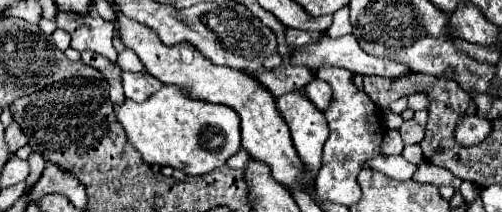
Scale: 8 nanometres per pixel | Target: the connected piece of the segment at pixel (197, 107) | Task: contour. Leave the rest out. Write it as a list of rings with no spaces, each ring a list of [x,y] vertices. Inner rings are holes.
[[[171,85],[161,87],[143,103],[125,99],[123,105],[115,107],[115,115],[147,165],[169,165],[187,175],[205,175],[225,165],[241,149],[239,117],[231,107],[191,99]]]

